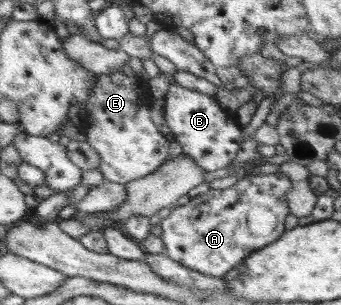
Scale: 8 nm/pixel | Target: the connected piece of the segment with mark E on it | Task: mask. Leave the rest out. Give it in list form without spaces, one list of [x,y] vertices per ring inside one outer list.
[[[118,71],[96,75],[96,86],[90,98],[82,104],[88,116],[81,127],[86,142],[100,155],[98,170],[110,182],[126,184],[156,172],[168,158],[170,137],[164,137],[150,118],[154,98],[149,82],[139,76],[129,77]]]

